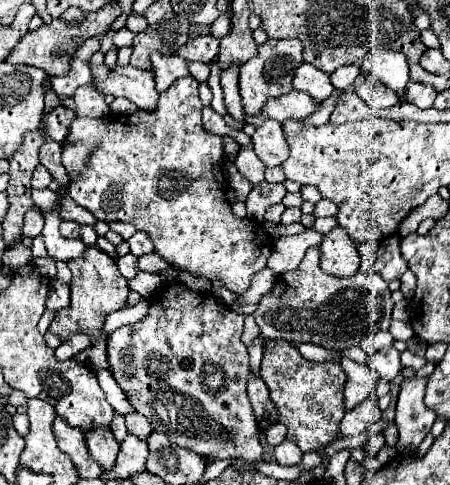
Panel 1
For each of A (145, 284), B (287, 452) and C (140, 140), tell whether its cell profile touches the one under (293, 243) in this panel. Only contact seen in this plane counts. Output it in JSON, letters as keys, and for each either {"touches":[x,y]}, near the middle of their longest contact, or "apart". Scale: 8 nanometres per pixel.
{"A":"apart","B":"apart","C":{"touches":[270,253]}}

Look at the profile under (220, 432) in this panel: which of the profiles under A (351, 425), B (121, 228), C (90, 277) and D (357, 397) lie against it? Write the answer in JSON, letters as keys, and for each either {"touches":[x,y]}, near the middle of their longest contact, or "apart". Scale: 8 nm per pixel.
{"A":"apart","B":"apart","C":{"touches":[106,353]},"D":"apart"}

